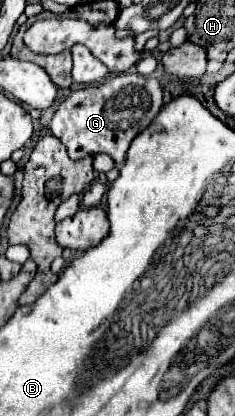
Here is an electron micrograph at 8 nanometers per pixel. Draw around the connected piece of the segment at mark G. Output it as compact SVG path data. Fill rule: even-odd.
M139 73L107 75L101 83L75 87L75 91L61 101L51 119L51 133L63 141L71 159L107 153L121 165L131 141L151 125L161 107L163 91L155 77L143 77Z

